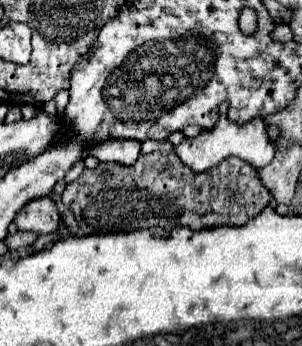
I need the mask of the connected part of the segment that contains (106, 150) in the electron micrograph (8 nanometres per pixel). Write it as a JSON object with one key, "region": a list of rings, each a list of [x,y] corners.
{"region":[[[106,140],[104,144],[98,144],[92,148],[86,156],[96,156],[102,162],[118,162],[118,164],[134,164],[140,154],[140,142],[138,140]]]}

